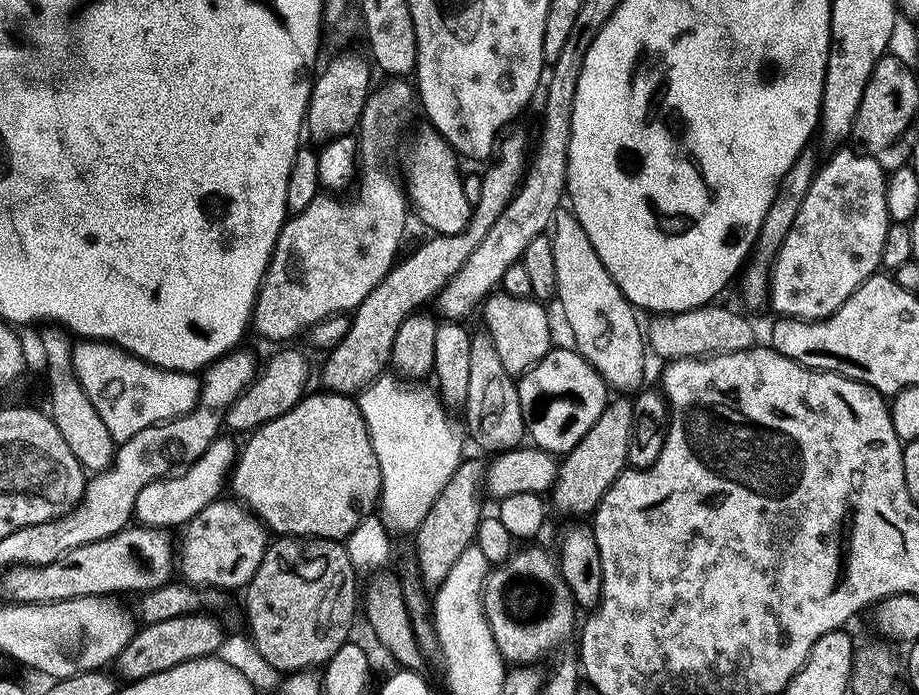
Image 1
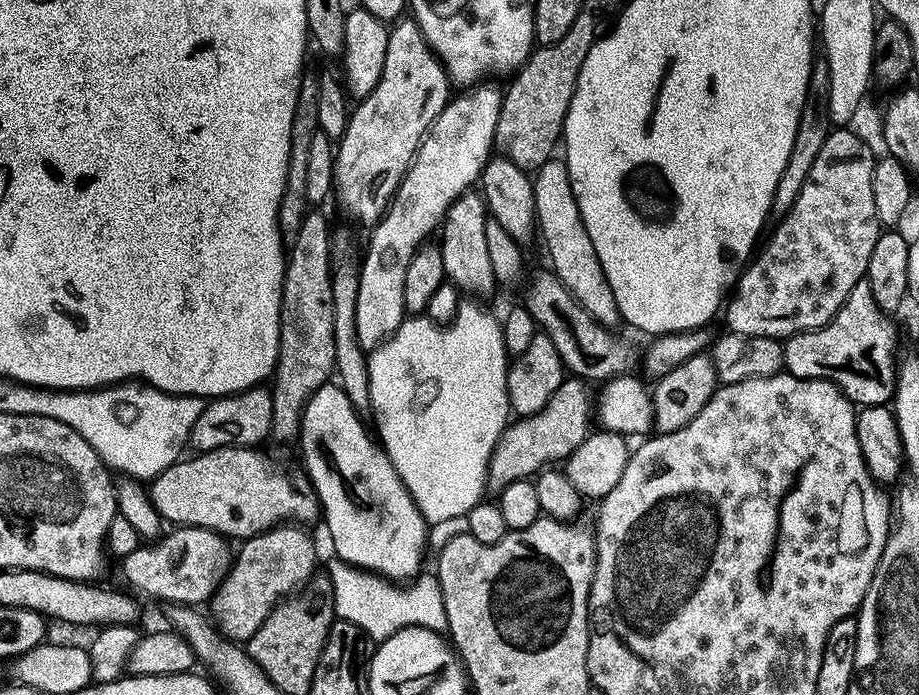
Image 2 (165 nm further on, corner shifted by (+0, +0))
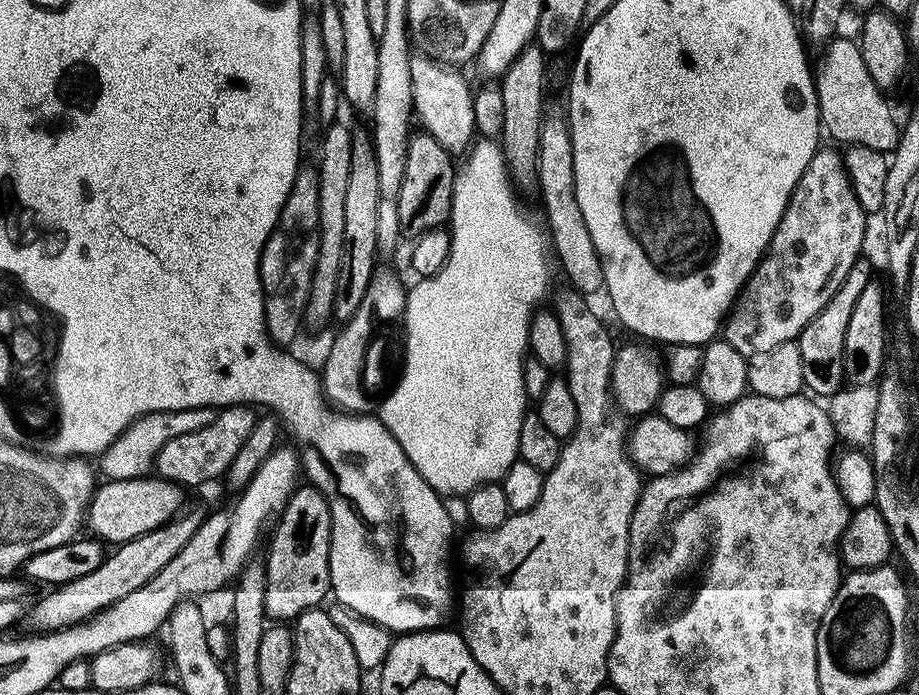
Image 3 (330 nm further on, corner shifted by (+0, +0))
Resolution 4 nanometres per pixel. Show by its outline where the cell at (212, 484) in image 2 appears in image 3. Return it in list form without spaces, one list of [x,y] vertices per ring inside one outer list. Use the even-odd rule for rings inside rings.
[[[155,474],[136,476],[132,480],[108,480],[101,483],[92,493],[92,501],[86,513],[86,528],[93,537],[112,546],[125,544],[150,530],[158,530],[166,521],[185,507],[185,489],[179,484],[171,484]]]

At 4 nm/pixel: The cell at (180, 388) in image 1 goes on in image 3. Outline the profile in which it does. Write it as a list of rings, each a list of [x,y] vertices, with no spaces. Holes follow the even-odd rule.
[[[191,408],[190,410],[174,410],[173,412],[151,412],[139,416],[135,422],[117,438],[114,443],[99,457],[99,471],[105,472],[108,480],[132,480],[143,476],[155,465],[158,450],[170,442],[170,438],[179,438],[182,434],[190,434],[194,430],[202,430],[214,422],[216,412],[210,408]]]

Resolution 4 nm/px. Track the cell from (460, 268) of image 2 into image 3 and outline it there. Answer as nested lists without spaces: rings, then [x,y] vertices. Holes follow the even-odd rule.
[[[414,54],[410,56],[410,78],[412,109],[416,120],[419,120],[419,127],[430,134],[432,138],[443,150],[454,158],[463,157],[473,143],[476,131],[476,119],[473,110],[473,91],[468,86],[465,78],[459,73],[459,69],[451,65],[442,64],[432,57],[423,54]]]

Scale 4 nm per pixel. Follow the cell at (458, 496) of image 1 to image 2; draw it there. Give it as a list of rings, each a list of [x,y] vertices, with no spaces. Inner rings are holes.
[[[566,378],[562,386],[550,398],[550,402],[538,414],[521,416],[513,419],[500,436],[496,449],[488,460],[488,483],[493,493],[500,493],[510,482],[527,480],[535,477],[553,462],[567,461],[569,456],[582,446],[582,442],[590,435],[588,423],[594,420],[594,396],[588,393],[589,385],[579,378]]]

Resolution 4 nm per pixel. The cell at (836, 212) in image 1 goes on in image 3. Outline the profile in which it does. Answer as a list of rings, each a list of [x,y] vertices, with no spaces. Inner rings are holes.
[[[821,147],[814,158],[810,158],[770,238],[768,249],[760,257],[755,270],[748,275],[747,282],[737,294],[722,325],[723,340],[730,342],[730,346],[734,346],[734,350],[738,350],[746,358],[756,356],[759,352],[774,350],[774,346],[782,346],[782,342],[796,340],[801,330],[819,314],[822,306],[826,306],[826,302],[834,298],[838,286],[846,282],[850,266],[861,259],[866,213],[858,202],[844,169],[843,155],[835,147],[832,148]]]

